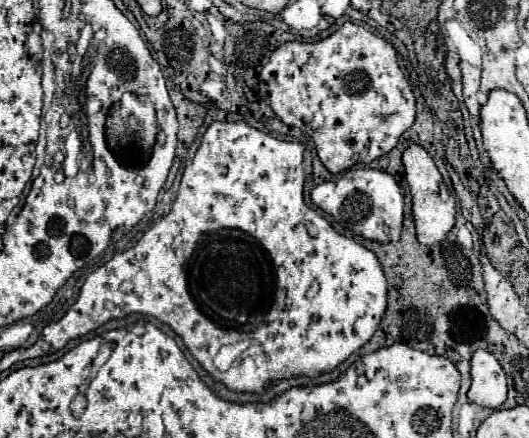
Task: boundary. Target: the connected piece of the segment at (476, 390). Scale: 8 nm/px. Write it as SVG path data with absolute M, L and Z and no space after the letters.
M477 350L471 358L471 388L467 398L479 406L495 410L507 398L507 376L499 360L487 352Z

